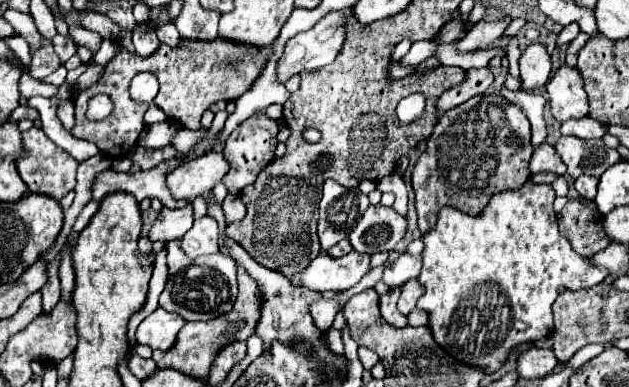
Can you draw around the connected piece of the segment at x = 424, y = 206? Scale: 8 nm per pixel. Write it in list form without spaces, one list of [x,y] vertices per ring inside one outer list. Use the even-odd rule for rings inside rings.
[[[482,94],[444,112],[412,172],[420,232],[428,232],[436,224],[438,210],[446,204],[478,216],[496,192],[520,188],[530,176],[530,156],[530,122],[518,106],[490,104],[488,96]]]

